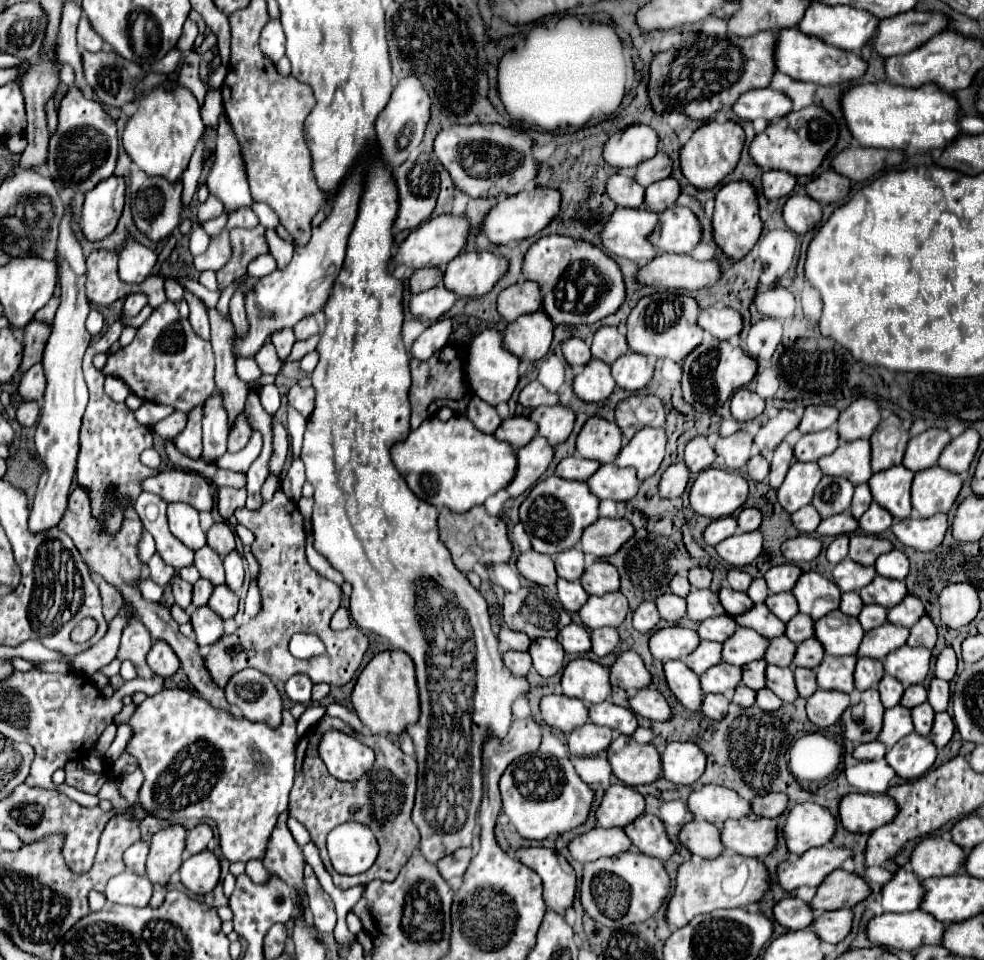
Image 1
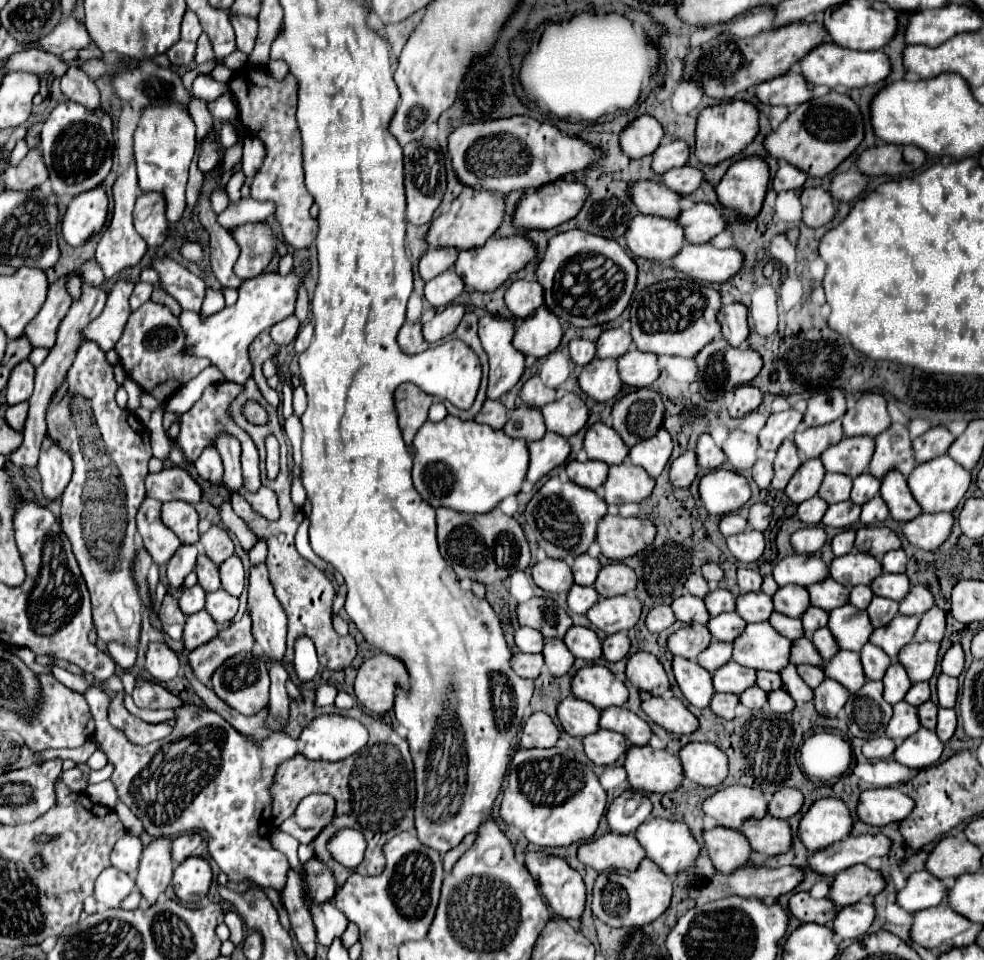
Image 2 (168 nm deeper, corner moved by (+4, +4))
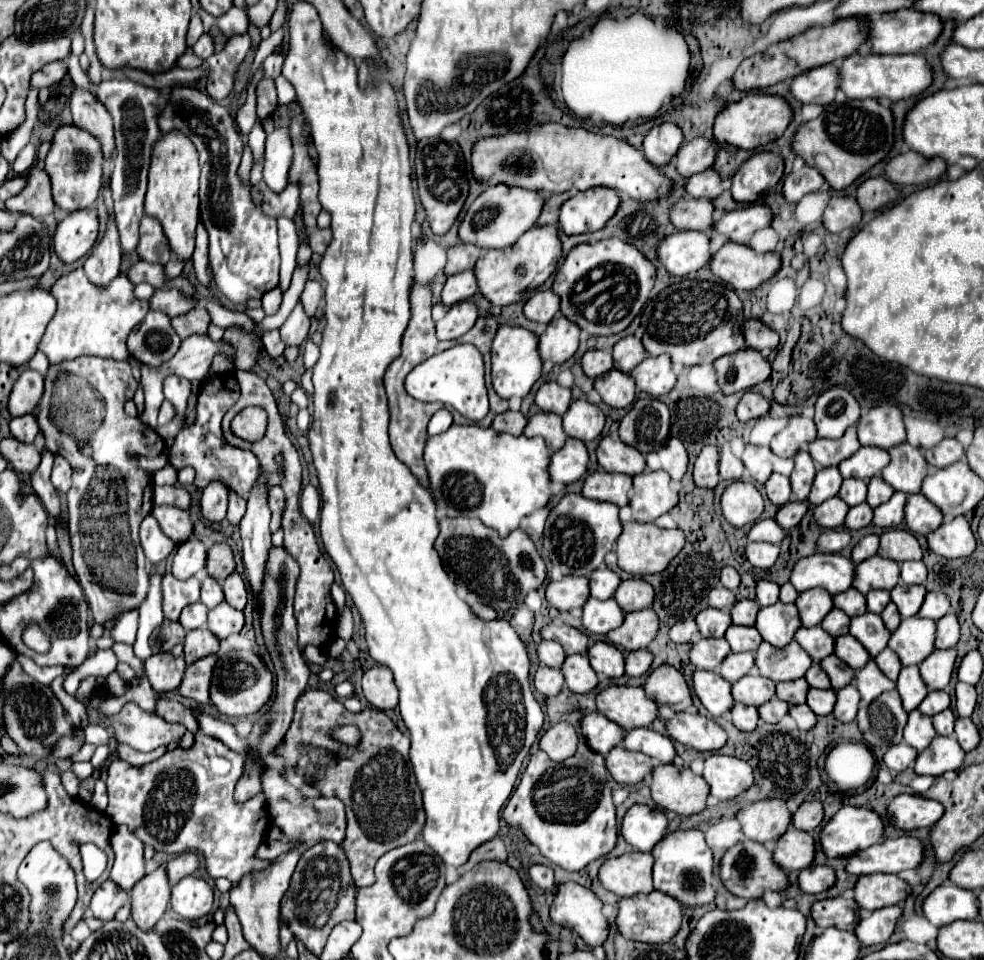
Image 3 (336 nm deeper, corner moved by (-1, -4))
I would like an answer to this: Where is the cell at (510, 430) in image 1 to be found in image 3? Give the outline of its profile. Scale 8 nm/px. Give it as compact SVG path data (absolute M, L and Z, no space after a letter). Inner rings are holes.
M554 413L532 415L524 427L524 435L526 437L540 435L550 447L550 451L558 451L566 441L566 433L562 431L562 419Z

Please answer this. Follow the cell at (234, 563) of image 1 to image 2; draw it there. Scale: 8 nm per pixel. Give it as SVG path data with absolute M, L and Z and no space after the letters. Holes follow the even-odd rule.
M231 557L229 561L223 561L219 565L219 571L221 571L221 587L227 593L239 597L245 587L245 569L241 561L237 557Z

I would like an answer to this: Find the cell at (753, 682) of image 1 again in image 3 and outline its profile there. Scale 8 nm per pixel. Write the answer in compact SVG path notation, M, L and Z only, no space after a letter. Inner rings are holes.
M806 679L784 681L784 683L776 685L776 697L790 703L790 705L792 703L804 703L808 689L810 689L810 685L806 683Z

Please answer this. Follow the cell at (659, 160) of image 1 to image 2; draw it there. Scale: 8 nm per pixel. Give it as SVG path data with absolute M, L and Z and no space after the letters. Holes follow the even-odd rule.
M683 139L659 145L659 149L653 153L653 171L665 173L673 167L683 167L689 161L689 151L691 149Z

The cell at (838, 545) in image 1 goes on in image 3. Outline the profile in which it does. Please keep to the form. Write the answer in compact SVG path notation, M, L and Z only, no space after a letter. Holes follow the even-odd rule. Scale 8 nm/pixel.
M866 535L864 539L860 539L854 549L852 549L852 561L860 563L872 555L876 555L878 549L878 535Z

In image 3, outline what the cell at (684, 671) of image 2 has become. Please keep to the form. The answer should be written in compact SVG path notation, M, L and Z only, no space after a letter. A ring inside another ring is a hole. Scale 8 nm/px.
M696 669L692 675L692 685L694 685L696 697L700 699L700 703L706 707L706 711L712 717L722 717L734 705L732 695L730 695L732 683L722 679L714 671Z

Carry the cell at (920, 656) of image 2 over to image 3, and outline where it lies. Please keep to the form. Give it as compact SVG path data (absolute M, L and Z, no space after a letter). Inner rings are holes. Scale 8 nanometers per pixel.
M936 649L922 661L922 665L918 665L922 681L930 691L944 689L948 685L954 661L956 661L956 649L944 649L944 651Z

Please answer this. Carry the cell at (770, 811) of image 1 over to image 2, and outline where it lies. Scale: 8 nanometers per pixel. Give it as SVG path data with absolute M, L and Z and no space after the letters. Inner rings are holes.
M781 789L773 795L769 803L769 813L773 817L789 819L795 813L799 813L803 807L803 793L799 789Z

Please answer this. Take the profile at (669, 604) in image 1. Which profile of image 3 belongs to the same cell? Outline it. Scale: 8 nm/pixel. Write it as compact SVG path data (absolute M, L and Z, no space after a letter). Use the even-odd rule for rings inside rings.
M706 607L696 615L696 625L698 625L698 631L702 637L724 637L730 623L732 621L730 621L728 611L724 613L724 611L718 611L712 607Z

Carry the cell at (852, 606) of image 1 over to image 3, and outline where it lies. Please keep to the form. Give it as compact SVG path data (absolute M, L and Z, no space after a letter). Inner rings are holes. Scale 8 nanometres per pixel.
M870 591L866 595L866 607L870 613L880 613L890 603L888 591Z

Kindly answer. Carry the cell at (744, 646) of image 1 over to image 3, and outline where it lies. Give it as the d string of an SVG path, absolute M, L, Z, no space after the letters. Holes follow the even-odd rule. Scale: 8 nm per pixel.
M762 641L756 651L756 667L760 675L772 679L774 683L800 679L810 665L812 659L796 641L788 643L786 647L774 647Z

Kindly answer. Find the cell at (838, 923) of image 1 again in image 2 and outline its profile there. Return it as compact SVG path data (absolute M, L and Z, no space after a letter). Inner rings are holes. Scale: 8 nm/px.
M863 899L861 903L839 909L833 921L833 929L839 939L857 939L867 933L873 919L875 919L873 899Z

